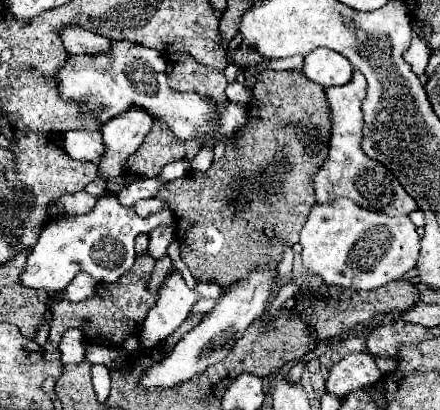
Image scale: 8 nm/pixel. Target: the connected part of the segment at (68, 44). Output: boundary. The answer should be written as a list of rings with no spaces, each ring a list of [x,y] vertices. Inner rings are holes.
[[[69,26],[61,30],[63,44],[69,50],[69,54],[87,54],[87,56],[97,56],[105,54],[111,50],[111,42],[105,40],[103,36],[97,36],[89,30],[83,30],[79,26]]]

